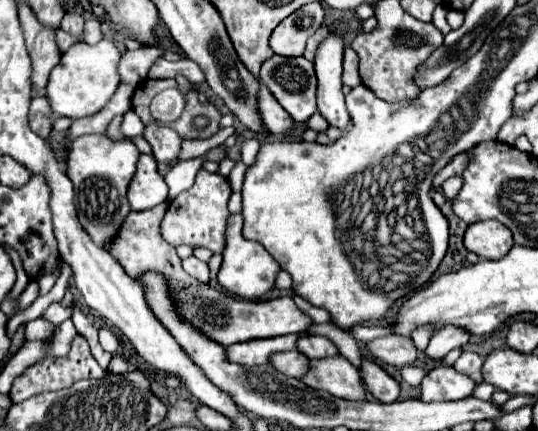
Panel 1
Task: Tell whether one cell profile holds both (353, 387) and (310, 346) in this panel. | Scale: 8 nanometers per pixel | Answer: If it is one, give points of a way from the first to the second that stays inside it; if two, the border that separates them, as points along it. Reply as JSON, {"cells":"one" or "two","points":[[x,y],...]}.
{"cells":"two","points":[[311,360],[325,359],[326,357],[335,357],[337,354],[339,354]]}

